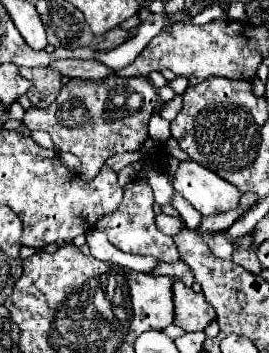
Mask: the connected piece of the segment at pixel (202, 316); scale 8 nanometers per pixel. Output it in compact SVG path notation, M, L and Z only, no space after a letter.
M174 280L174 324L184 328L186 332L204 330L210 320L214 320L214 308L206 302L202 292L194 292L184 286L182 280Z

